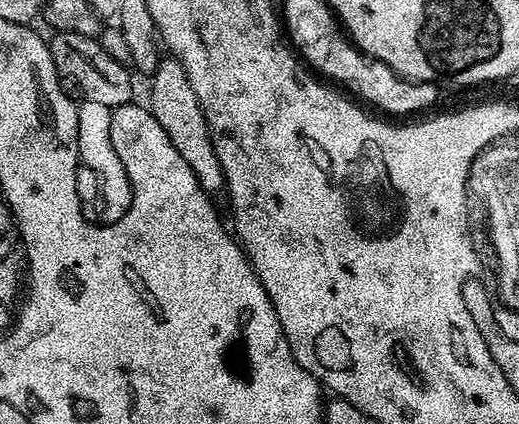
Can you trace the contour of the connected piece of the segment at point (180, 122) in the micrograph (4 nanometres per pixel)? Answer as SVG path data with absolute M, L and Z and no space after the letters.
M171 58L161 59L156 72L150 76L152 82L152 104L150 111L154 118L158 118L158 126L166 130L170 142L174 142L174 150L186 158L190 170L198 178L198 182L209 194L216 194L224 188L222 166L218 162L218 154L214 154L212 136L208 132L208 123L204 117L198 98L186 78L186 70L179 60Z

